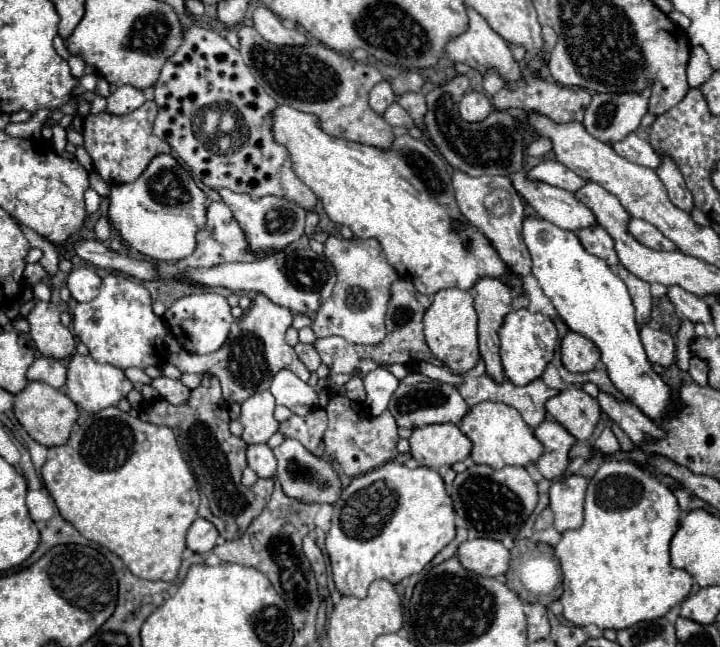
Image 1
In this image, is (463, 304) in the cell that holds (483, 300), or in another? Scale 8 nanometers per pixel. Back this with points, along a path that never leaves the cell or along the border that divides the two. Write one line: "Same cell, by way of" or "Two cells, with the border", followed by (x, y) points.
Two cells, with the border (470, 290), (470, 293), (474, 298), (474, 307), (477, 313), (477, 336), (479, 341), (479, 352), (481, 355), (481, 360)

